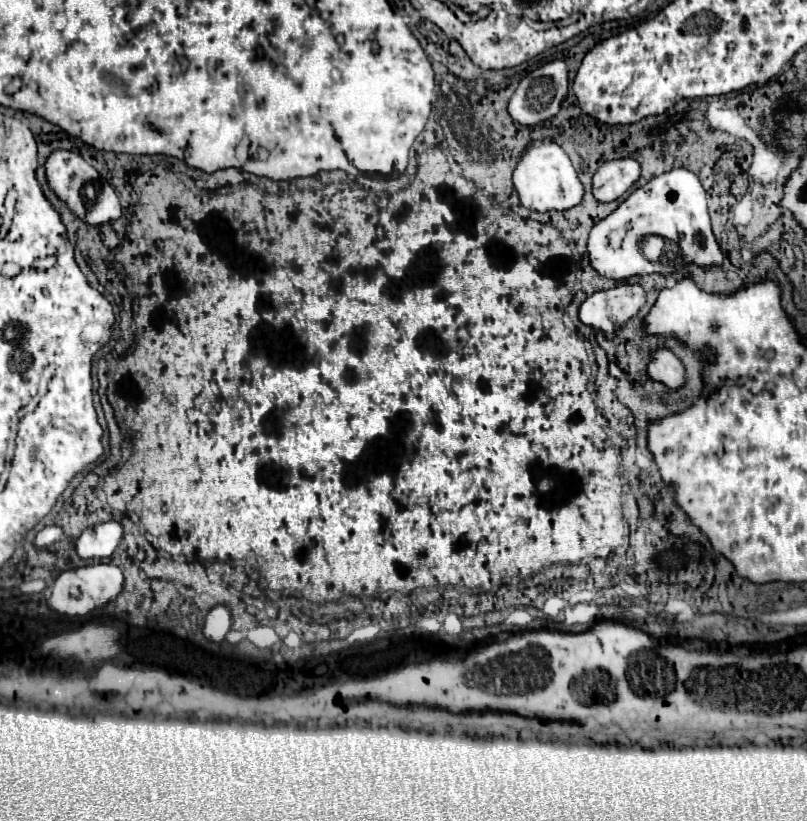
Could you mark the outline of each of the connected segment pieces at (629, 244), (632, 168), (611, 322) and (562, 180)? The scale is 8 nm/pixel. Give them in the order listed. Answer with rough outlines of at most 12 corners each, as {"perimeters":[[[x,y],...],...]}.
{"perimeters":[[[674,168],[634,190],[588,236],[600,276],[672,274],[652,234],[686,264],[722,266],[698,176]],[[634,158],[610,160],[594,174],[594,196],[612,202],[640,178]],[[638,284],[586,298],[580,320],[618,332],[646,304]],[[554,142],[526,148],[514,170],[522,206],[570,210],[584,188]]]}

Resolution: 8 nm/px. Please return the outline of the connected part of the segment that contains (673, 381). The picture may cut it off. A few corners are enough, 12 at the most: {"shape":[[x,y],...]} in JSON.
{"shape":[[668,348],[650,354],[650,380],[678,390],[686,382],[682,360]]}

